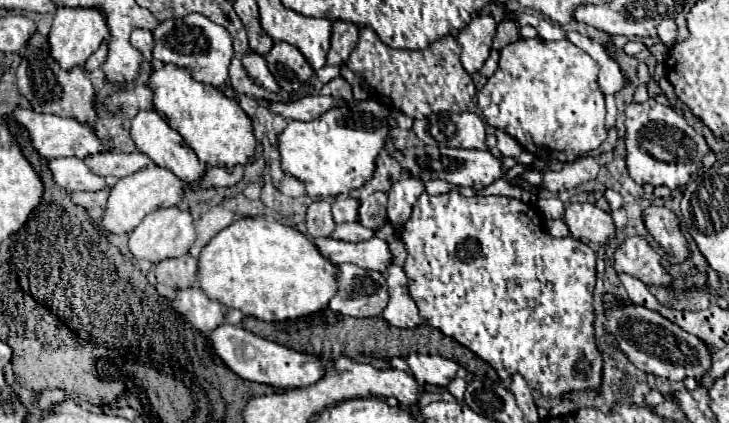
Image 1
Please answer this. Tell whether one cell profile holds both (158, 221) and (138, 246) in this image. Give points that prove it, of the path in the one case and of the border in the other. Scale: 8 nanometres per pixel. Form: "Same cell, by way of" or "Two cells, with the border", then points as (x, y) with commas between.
Same cell, by way of (149, 242)

